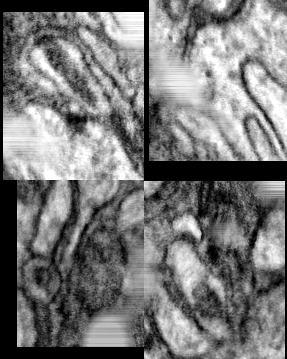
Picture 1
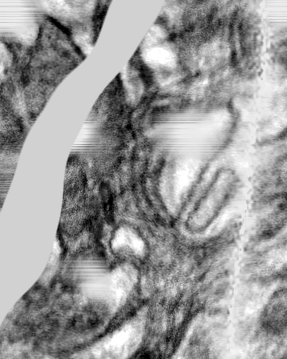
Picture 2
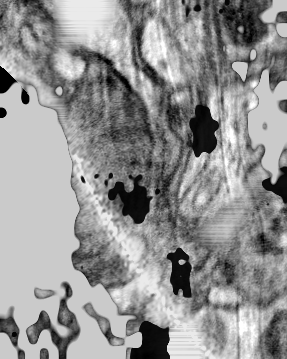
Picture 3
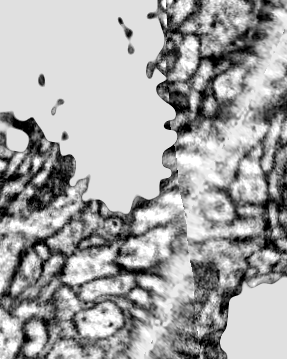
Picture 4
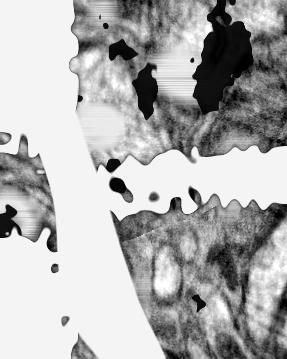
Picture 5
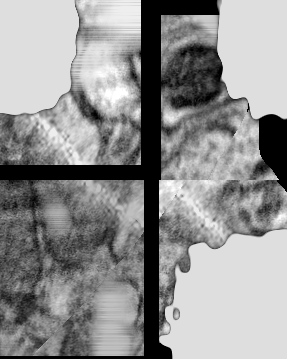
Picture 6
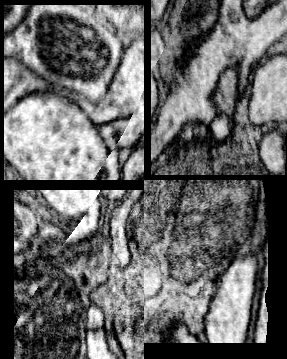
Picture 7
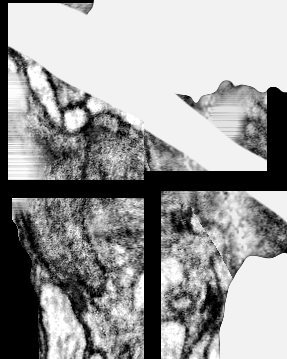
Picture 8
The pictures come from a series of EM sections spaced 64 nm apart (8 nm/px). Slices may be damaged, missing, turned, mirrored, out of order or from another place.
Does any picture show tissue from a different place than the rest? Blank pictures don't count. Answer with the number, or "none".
4

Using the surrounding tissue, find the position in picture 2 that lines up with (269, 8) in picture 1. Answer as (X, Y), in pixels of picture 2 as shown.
(215, 55)

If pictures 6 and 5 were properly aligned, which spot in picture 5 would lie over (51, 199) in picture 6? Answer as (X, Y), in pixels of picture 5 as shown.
(265, 129)

